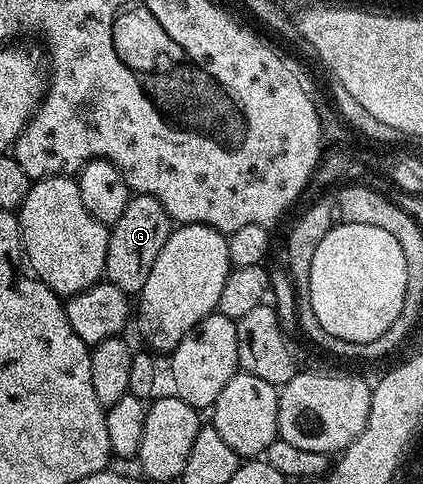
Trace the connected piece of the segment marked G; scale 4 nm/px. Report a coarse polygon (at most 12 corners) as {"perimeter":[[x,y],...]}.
{"perimeter":[[133,194],[110,229],[104,277],[123,293],[147,284],[175,223]]}

